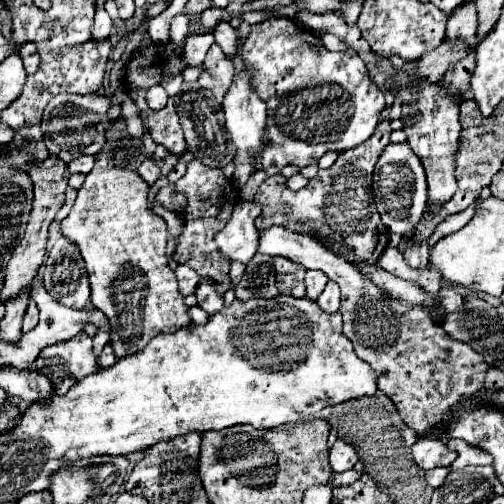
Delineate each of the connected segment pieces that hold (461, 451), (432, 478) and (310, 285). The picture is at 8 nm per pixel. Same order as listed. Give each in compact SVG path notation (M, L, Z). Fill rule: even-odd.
M451 438L447 440L449 450L457 452L457 460L451 464L451 470L461 470L465 466L483 466L483 464L491 464L493 458L489 458L489 454L485 454L483 450L477 450L475 446L469 446L465 440L459 438Z
M433 468L433 470L425 472L425 478L427 478L427 484L431 488L437 488L447 478L447 474L449 474L449 468Z
M307 270L305 272L305 284L307 284L307 298L309 300L317 300L317 294L321 294L321 290L325 288L325 284L329 282L329 278L319 272L319 270Z

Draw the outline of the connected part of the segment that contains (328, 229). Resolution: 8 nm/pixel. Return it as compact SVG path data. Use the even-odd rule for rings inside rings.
M389 120L379 122L375 128L375 134L367 142L363 142L357 148L343 150L329 170L319 170L317 176L311 178L309 184L297 192L285 188L283 182L279 184L279 174L269 176L259 186L253 198L253 202L259 204L263 210L261 218L255 220L257 230L265 230L275 224L281 224L293 230L293 218L305 218L305 222L309 222L309 226L313 226L317 234L329 234L329 238L337 238L337 242L345 242L347 246L353 246L357 258L377 262L377 258L381 256L383 248L389 242L389 236L385 236L387 234L385 226L379 220L379 214L373 202L371 176L373 176L373 166L377 162L377 154L381 154L383 146L389 144L389 134L391 134ZM283 202L289 206L287 216L283 216L283 210L281 210ZM359 236L363 238L363 242L359 240Z

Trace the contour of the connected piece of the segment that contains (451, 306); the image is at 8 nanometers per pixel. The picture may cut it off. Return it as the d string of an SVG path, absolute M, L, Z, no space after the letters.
M443 286L443 288L439 290L439 296L441 296L441 305L447 313L460 310L464 307L463 298L459 296L459 292L451 290L451 286L449 286L449 288Z

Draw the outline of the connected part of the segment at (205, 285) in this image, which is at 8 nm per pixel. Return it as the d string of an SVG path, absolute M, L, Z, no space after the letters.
M201 278L199 286L195 290L195 296L197 296L197 306L203 308L207 314L215 314L225 304L223 296L217 292L217 284L209 278Z

